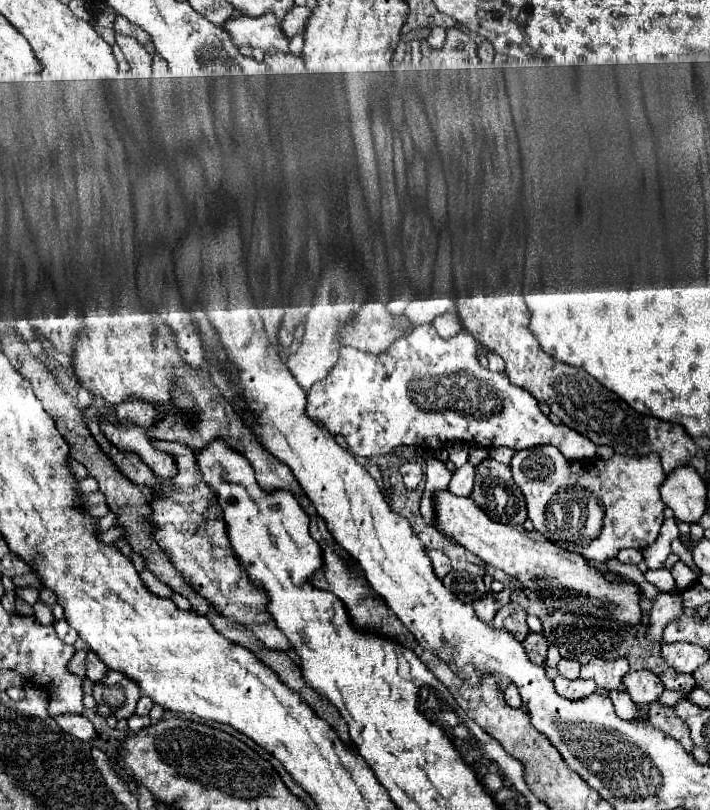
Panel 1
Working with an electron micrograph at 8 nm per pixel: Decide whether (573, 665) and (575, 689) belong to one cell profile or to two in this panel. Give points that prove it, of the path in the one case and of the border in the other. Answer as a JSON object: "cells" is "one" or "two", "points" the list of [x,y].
{"cells":"two","points":[[558,675],[563,676],[563,678],[568,678],[569,680],[579,679]]}

